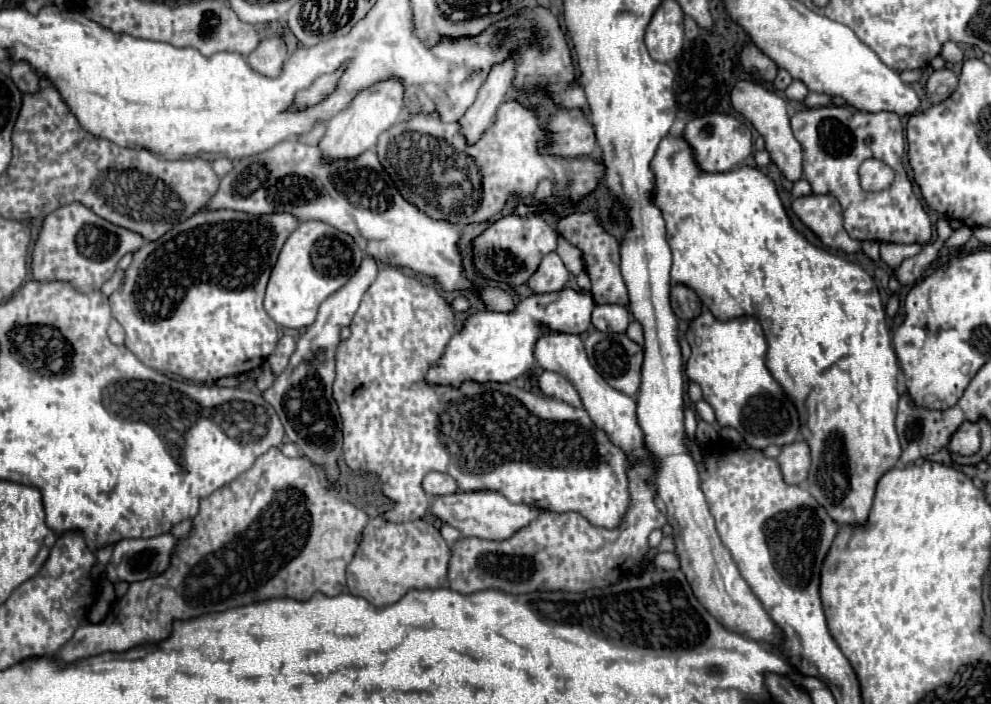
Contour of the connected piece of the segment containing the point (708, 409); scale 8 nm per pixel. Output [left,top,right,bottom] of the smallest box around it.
[695,399,715,425]

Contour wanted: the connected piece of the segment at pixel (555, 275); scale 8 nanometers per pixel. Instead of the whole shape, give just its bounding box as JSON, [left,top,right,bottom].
[527,253,569,293]

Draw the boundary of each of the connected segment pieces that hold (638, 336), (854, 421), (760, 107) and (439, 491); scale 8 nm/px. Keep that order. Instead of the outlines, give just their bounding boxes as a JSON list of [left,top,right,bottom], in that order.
[[627,321,644,346],[651,135,901,527],[731,81,803,181],[423,473,457,497]]

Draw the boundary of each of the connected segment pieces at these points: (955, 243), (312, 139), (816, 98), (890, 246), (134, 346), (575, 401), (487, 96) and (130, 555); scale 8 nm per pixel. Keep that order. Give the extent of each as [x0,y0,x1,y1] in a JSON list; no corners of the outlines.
[[945,225,973,247],[299,123,325,145],[803,93,829,107],[881,243,923,269],[109,209,299,383],[539,371,581,407],[459,57,515,143],[107,533,177,583]]

